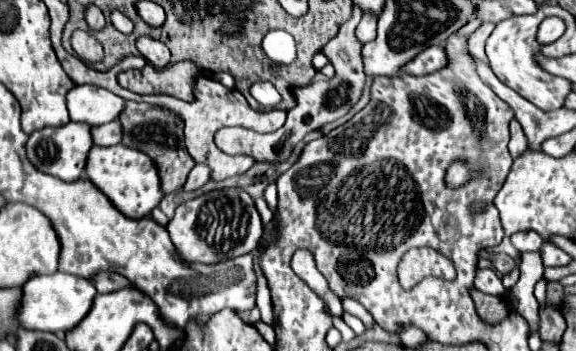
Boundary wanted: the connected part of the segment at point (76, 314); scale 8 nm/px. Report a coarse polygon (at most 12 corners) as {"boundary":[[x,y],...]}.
{"boundary":[[63,272],[23,286],[17,320],[69,332],[89,314],[93,282]]}

